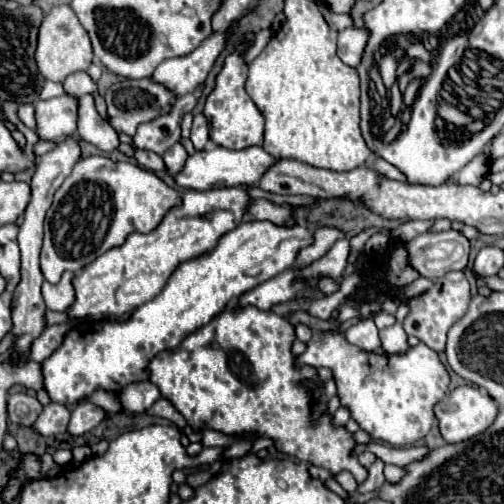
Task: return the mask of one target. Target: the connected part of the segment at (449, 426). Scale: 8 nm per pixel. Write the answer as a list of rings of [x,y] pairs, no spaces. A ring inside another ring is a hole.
[[[459,386],[447,398],[439,400],[433,408],[439,432],[445,442],[463,442],[481,430],[497,416],[497,404],[475,386]]]

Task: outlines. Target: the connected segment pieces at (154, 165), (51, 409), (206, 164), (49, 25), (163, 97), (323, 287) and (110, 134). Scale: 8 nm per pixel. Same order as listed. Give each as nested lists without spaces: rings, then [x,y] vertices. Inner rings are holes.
[[[131,144],[131,148],[133,148],[133,158],[143,166],[143,168],[147,168],[147,170],[153,170],[153,172],[159,172],[159,170],[165,170],[165,164],[163,164],[163,160],[161,160],[161,156],[159,154],[155,154],[155,152],[149,152],[149,150],[139,150],[135,144]]]
[[[51,402],[43,406],[43,412],[33,424],[33,430],[41,436],[53,436],[65,432],[65,426],[69,424],[69,410],[57,402]]]
[[[221,146],[195,152],[187,158],[183,170],[175,176],[177,186],[181,188],[193,188],[193,190],[211,190],[211,188],[223,188],[223,186],[243,186],[243,184],[257,184],[257,178],[261,178],[261,170],[265,166],[271,166],[275,160],[261,148],[251,146],[245,150],[225,150]]]
[[[63,4],[51,8],[49,14],[45,14],[41,26],[39,26],[39,38],[37,38],[37,50],[35,50],[35,62],[39,72],[43,74],[45,80],[53,82],[63,82],[69,74],[87,70],[93,62],[93,50],[89,36],[85,34],[85,28],[73,14],[73,8]]]
[[[143,78],[143,80],[121,80],[117,84],[111,84],[105,94],[105,102],[107,102],[107,122],[117,132],[133,136],[141,122],[149,122],[149,118],[157,118],[157,114],[165,114],[165,110],[173,106],[175,98],[173,94],[169,94],[169,90],[161,90],[161,86],[153,86],[149,78]]]
[[[319,276],[315,288],[317,288],[319,292],[323,292],[325,296],[329,296],[329,294],[333,294],[333,292],[339,290],[339,284],[337,284],[333,278],[329,278],[329,276]]]
[[[93,96],[79,98],[79,118],[77,118],[77,134],[97,146],[103,152],[111,152],[119,148],[119,134],[99,116],[93,104]]]

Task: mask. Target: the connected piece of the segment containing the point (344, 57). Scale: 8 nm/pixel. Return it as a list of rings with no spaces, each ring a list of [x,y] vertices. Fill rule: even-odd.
[[[345,28],[337,40],[337,56],[343,64],[355,68],[361,62],[361,54],[367,44],[367,30],[365,28]]]

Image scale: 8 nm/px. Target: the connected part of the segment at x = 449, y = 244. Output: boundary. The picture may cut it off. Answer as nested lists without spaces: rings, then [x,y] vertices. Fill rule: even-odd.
[[[457,230],[425,232],[403,244],[407,248],[407,260],[419,276],[429,280],[447,274],[449,270],[465,270],[469,258],[469,240]],[[429,262],[435,262],[437,270],[429,272]]]

